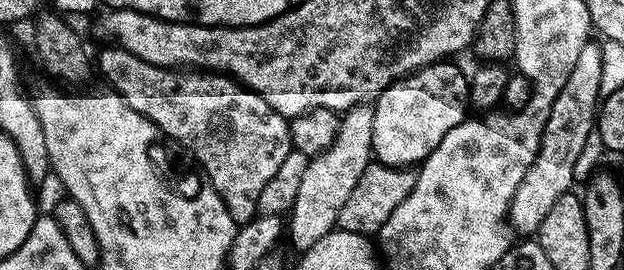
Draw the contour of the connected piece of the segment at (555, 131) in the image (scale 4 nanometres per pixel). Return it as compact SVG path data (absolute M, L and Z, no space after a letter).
M589 40L586 44L582 44L582 53L578 55L578 61L574 63L562 92L558 92L558 100L554 100L550 108L550 116L542 132L540 150L536 153L536 159L530 164L518 192L514 192L512 207L508 210L508 221L517 235L535 235L546 212L550 212L550 207L558 201L558 196L573 189L578 155L582 152L582 148L586 148L586 136L594 132L596 125L598 103L601 101L598 92L601 80L600 42Z

